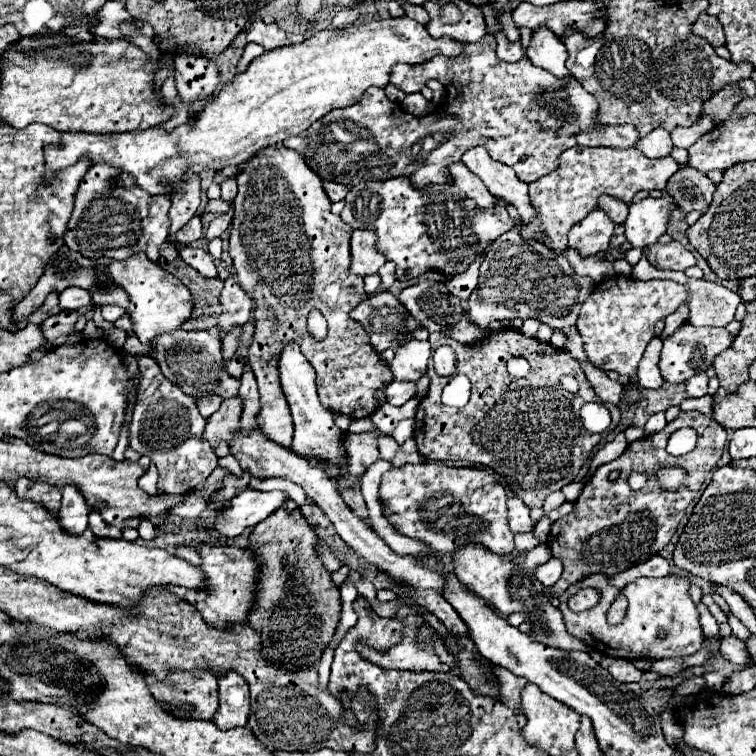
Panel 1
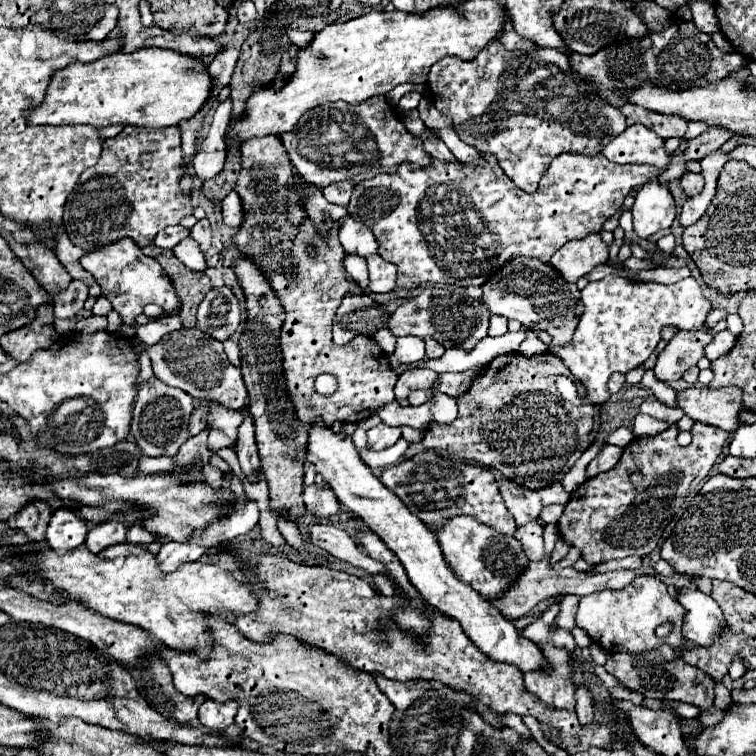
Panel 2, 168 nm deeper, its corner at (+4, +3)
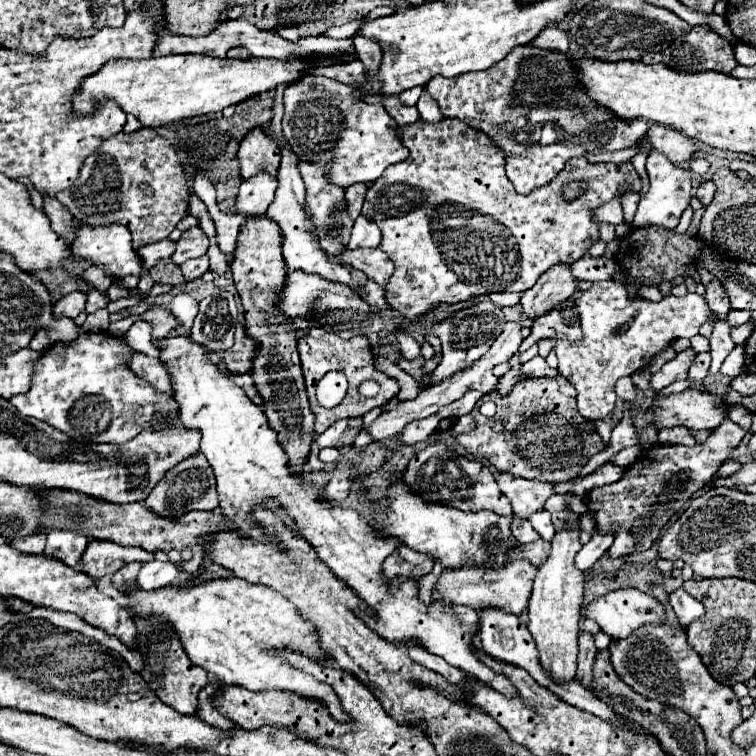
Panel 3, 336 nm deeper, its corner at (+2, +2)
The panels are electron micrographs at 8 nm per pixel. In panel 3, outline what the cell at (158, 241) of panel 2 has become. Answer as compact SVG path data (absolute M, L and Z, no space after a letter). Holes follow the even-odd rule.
M160 240L150 246L142 246L138 250L138 256L142 258L144 268L148 270L148 266L154 266L154 262L158 262L162 258L170 258L174 254L174 246L176 246L174 240Z

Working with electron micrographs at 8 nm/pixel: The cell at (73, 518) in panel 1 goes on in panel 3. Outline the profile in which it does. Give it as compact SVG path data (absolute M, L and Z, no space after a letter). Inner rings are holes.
M50 530L44 554L62 560L68 566L76 566L86 550L86 544L88 544L86 536L76 536L74 532L64 530Z

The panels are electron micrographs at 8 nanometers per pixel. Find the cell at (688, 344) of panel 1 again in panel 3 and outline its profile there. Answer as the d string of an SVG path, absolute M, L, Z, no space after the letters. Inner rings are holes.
M686 350L686 352L678 352L672 360L668 360L660 372L652 374L650 378L650 384L654 390L662 390L664 386L676 382L676 380L686 380L688 378L688 368L692 366L696 358L696 350Z

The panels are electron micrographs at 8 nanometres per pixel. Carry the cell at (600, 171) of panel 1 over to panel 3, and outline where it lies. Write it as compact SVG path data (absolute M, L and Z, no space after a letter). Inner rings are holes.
M444 118L442 124L438 126L430 126L428 122L416 122L416 124L410 124L410 126L404 126L404 128L398 128L398 134L404 142L404 146L408 146L410 150L410 156L400 162L400 164L394 164L386 170L384 174L368 186L368 192L366 192L366 200L364 200L364 206L362 206L362 214L366 218L372 218L378 228L382 230L382 244L380 248L390 256L390 260L394 262L396 270L386 286L386 302L396 308L404 318L410 318L410 320L416 320L418 316L422 316L424 312L428 312L432 306L436 306L438 302L448 302L448 304L454 304L454 302L460 302L460 300L468 300L470 296L480 296L480 294L490 294L490 292L524 292L528 290L530 286L534 286L534 282L538 280L538 276L548 270L550 266L558 264L558 262L576 262L580 260L592 244L596 244L600 240L600 234L598 234L598 228L600 228L600 222L594 218L594 210L598 206L602 206L604 202L610 202L614 200L616 196L622 198L624 194L620 194L620 188L624 184L628 184L628 192L626 194L632 194L632 192L640 192L642 184L640 184L640 178L634 170L634 166L630 162L624 162L624 164L590 164L586 158L572 158L570 162L566 162L564 170L546 186L534 190L534 194L528 194L528 196L522 196L514 190L514 186L510 184L510 180L506 178L504 174L504 152L482 132L476 132L472 130L470 126L466 126L464 122L460 120L452 120L452 118ZM570 182L584 182L584 190L574 198L574 200L566 200L562 190L564 186L568 186Z

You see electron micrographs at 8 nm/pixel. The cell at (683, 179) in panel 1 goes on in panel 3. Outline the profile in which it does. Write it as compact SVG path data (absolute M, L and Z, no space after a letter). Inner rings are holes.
M708 180L708 182L704 182L704 184L700 184L700 186L696 188L696 198L698 198L704 206L708 206L710 200L714 198L714 192L716 192L716 186L714 186L712 180Z

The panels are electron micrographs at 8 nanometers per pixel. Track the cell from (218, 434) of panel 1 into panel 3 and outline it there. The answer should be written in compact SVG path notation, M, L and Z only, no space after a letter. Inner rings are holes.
M202 452L178 462L166 476L152 488L144 504L154 510L158 516L174 518L174 514L184 514L186 510L208 510L212 512L218 506L216 486L214 486L214 472Z

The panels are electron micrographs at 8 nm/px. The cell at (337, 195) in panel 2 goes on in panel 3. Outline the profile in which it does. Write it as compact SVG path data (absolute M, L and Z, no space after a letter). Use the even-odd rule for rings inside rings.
M352 184L352 186L346 186L344 188L346 210L348 210L348 214L350 214L352 220L356 220L360 216L360 208L362 208L366 190L368 190L368 184Z

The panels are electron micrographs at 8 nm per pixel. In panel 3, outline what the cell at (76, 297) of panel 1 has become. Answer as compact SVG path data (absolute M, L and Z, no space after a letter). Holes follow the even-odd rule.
M74 290L74 292L66 294L66 296L62 296L60 300L56 300L54 310L56 310L56 316L76 318L84 310L84 304L86 304L86 294Z

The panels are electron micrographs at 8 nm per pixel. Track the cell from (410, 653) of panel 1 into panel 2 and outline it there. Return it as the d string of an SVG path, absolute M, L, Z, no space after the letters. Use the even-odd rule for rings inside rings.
M264 555L260 559L260 565L256 565L256 573L264 583L264 589L258 589L260 611L254 615L236 617L236 621L232 615L222 615L222 619L234 623L250 641L266 643L272 635L284 633L292 635L308 647L316 647L330 655L336 655L340 661L370 675L380 673L394 681L440 681L452 689L472 693L476 697L476 713L484 715L488 725L496 729L504 727L504 723L500 721L504 713L516 713L520 717L532 715L540 723L558 729L558 747L568 751L570 755L578 751L588 751L590 747L614 749L618 747L614 743L622 743L624 747L624 741L618 737L616 731L612 731L612 727L596 721L580 725L574 711L548 709L534 693L528 693L528 689L524 689L522 671L516 669L516 665L492 661L490 657L486 657L464 635L462 627L456 621L440 615L438 611L428 609L432 633L424 639L424 647L420 647L416 639L406 633L400 633L396 625L390 623L392 609L404 605L404 601L398 595L378 595L360 577L340 573L328 567L306 567L276 555Z

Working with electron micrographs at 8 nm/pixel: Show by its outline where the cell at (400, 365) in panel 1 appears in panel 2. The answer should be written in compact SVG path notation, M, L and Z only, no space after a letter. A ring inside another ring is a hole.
M400 337L396 341L396 359L400 363L416 363L425 357L425 343L420 337Z

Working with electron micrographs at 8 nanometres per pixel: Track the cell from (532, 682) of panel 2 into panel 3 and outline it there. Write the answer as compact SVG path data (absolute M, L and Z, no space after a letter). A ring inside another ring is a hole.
M566 526L562 532L556 532L554 540L552 540L552 552L548 556L548 560L540 566L538 576L534 580L534 590L530 596L530 604L528 604L528 632L532 634L538 654L540 654L540 666L544 668L544 672L554 678L556 682L572 682L574 674L576 674L576 656L578 656L578 620L580 620L580 604L582 604L582 596L584 596L584 574L574 566L574 554L582 548L580 540L578 540L578 526Z

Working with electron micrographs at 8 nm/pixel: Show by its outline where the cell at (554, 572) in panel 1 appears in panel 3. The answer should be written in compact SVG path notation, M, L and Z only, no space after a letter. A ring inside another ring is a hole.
M594 534L592 540L588 544L582 546L582 550L574 556L574 562L576 562L576 568L586 572L598 558L602 558L606 554L606 550L610 548L612 544L612 534Z

